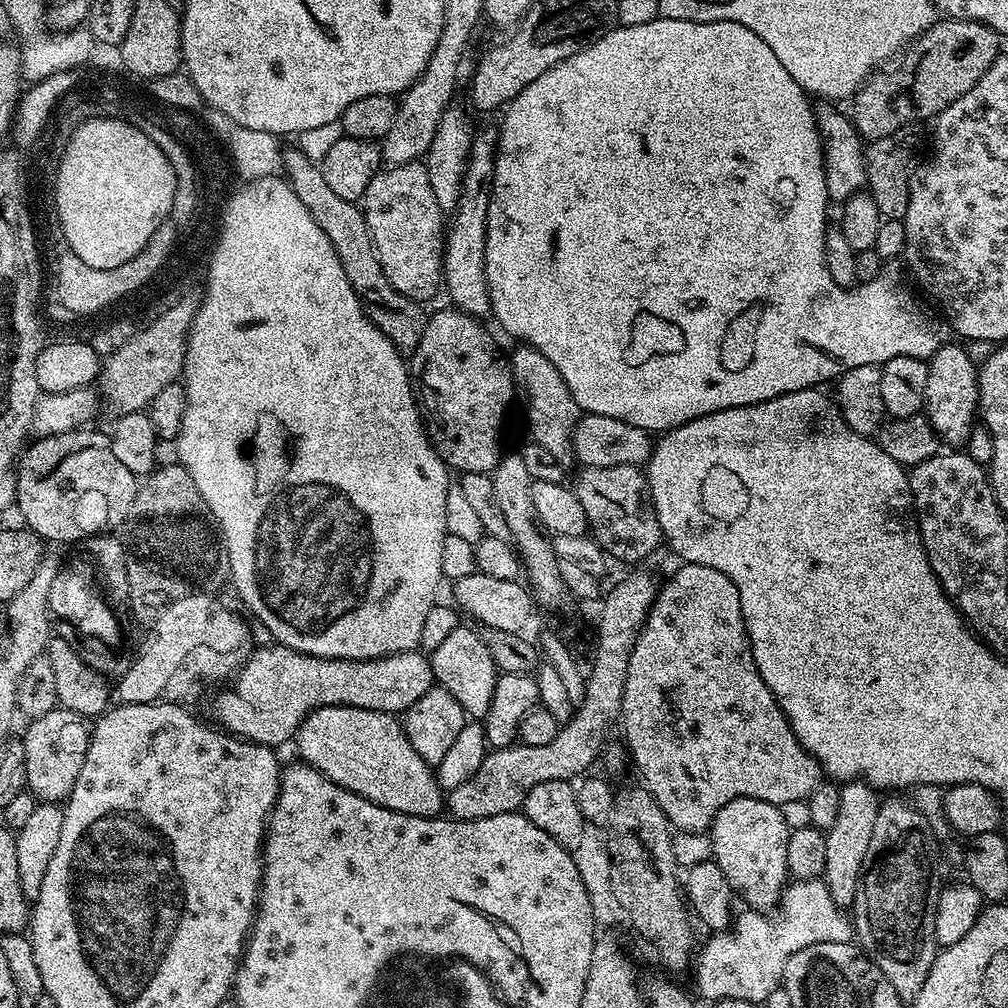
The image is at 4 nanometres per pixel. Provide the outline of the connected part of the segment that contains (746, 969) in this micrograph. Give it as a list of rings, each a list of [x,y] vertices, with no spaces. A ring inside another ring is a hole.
[[[823,879],[798,880],[785,887],[784,895],[780,897],[778,907],[771,914],[744,910],[737,915],[731,925],[717,931],[704,945],[699,945],[694,956],[696,968],[696,988],[709,1002],[717,1000],[745,1000],[754,1002],[757,1006],[763,1005],[775,988],[781,987],[784,978],[786,962],[798,950],[806,946],[814,946],[822,942],[838,942],[851,944],[854,940],[854,924],[849,913],[840,908],[824,885]]]

